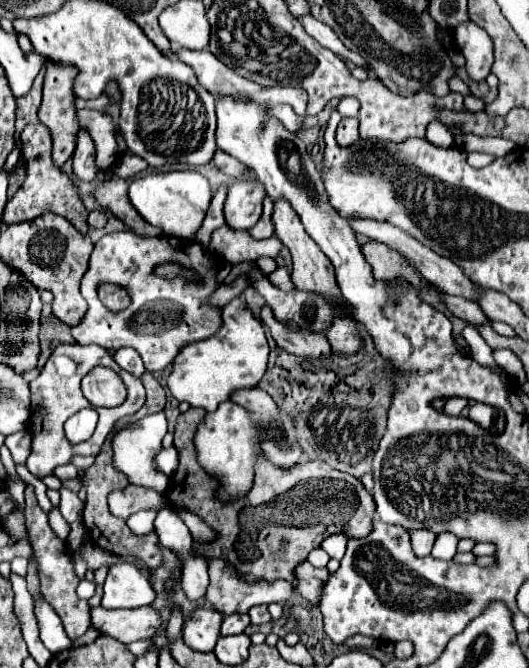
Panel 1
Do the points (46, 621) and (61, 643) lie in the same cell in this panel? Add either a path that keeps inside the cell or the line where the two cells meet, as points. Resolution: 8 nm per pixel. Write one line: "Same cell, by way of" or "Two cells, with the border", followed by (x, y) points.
Same cell, by way of (52, 632)

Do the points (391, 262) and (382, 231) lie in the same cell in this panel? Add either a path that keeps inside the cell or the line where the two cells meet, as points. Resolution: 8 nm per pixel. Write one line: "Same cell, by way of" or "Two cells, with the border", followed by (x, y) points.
Two cells, with the border (370, 241), (375, 240), (386, 244), (391, 251), (396, 251), (400, 256), (403, 256), (403, 259), (406, 259), (407, 263), (412, 263), (432, 287)

